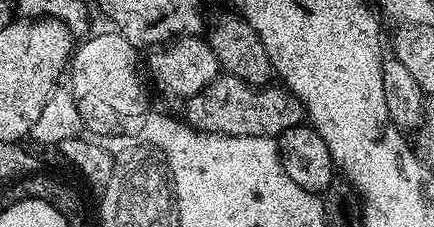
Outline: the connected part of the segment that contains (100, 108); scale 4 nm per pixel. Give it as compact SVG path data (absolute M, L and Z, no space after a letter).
M109 31L87 37L84 40L86 42L75 49L70 62L70 89L75 96L76 106L80 109L85 127L100 134L112 134L130 127L145 114L142 106L148 102L147 85L137 47L119 31Z

